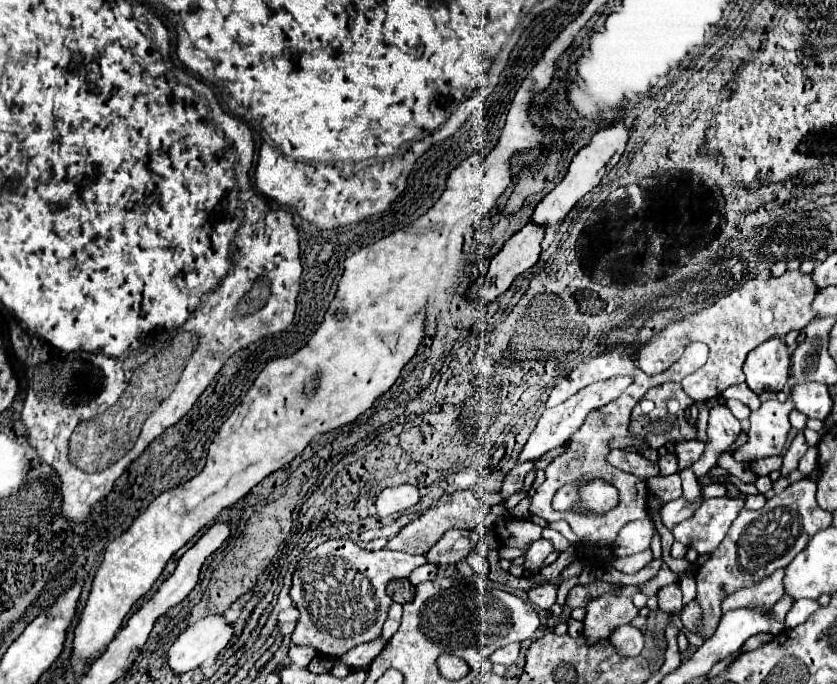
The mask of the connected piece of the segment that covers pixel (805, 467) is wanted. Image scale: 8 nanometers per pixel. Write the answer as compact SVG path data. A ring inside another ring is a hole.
M810 446L808 452L802 456L798 470L802 470L804 474L810 474L816 466L818 466L818 448L816 446Z

